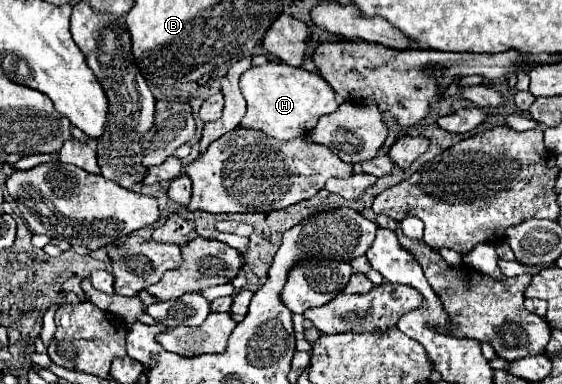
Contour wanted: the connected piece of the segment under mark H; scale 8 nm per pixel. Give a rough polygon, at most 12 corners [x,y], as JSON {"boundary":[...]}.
{"boundary":[[283,62],[241,78],[243,128],[309,134],[337,110],[333,88]]}

